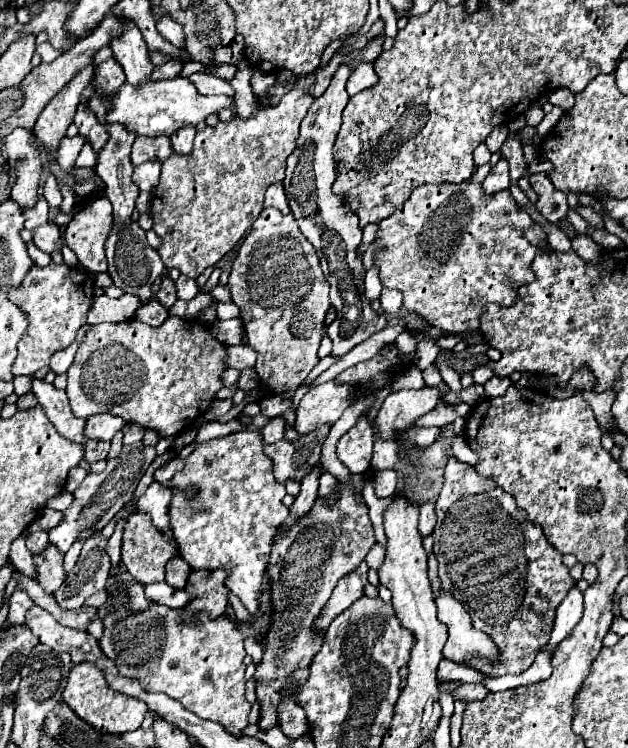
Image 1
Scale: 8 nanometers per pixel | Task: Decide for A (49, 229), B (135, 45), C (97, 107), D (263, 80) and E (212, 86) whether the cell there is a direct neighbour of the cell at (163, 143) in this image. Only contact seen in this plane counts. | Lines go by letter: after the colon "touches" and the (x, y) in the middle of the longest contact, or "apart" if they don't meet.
A: apart
B: apart
C: touches (153, 136)
D: apart
E: apart

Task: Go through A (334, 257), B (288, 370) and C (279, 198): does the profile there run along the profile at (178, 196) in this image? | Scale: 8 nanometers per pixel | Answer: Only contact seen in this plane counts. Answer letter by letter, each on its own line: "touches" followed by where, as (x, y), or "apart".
A: touches (296, 140)
B: touches (252, 224)
C: touches (266, 190)

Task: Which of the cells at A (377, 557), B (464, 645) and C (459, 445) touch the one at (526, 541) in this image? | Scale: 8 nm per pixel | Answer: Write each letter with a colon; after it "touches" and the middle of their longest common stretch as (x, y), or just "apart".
A: apart
B: touches (474, 626)
C: touches (462, 462)

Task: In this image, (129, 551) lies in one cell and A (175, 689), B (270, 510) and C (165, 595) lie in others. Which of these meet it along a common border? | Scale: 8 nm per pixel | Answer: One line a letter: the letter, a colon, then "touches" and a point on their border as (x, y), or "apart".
A: touches (121, 537)
B: touches (177, 544)
C: touches (155, 582)

